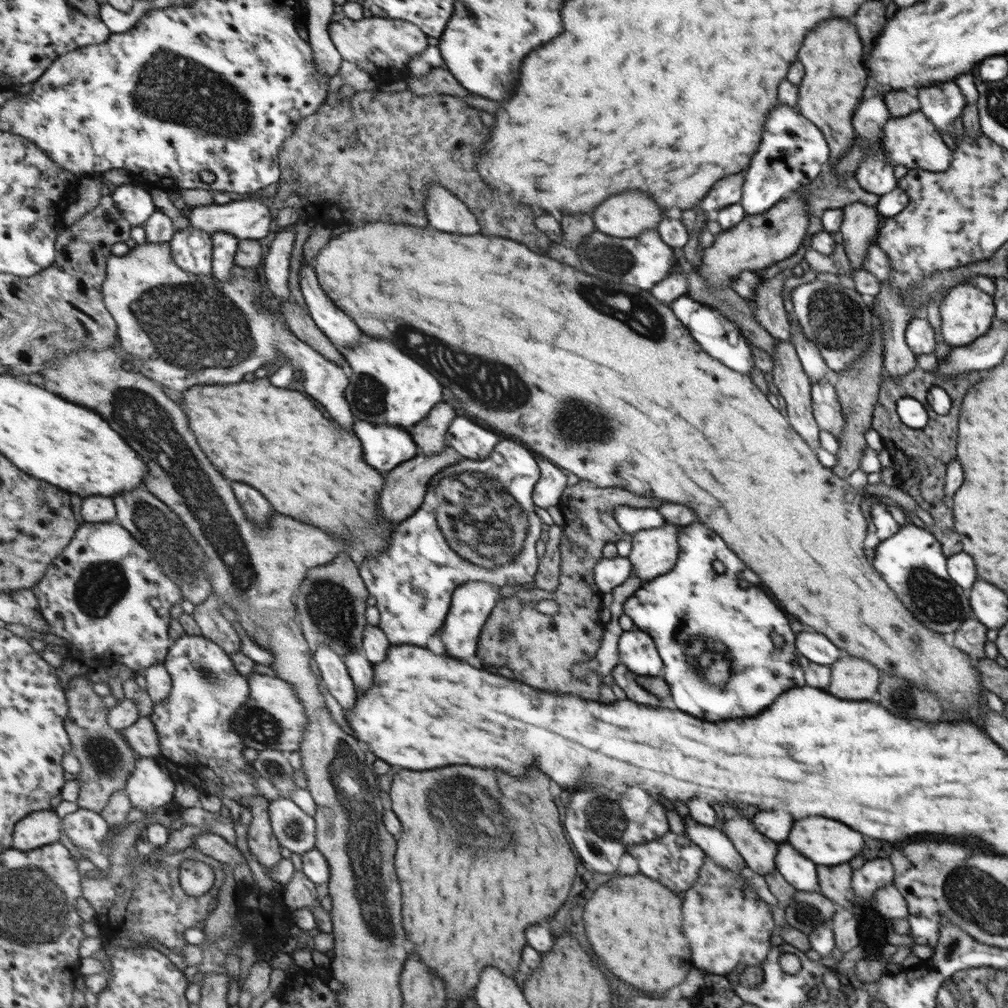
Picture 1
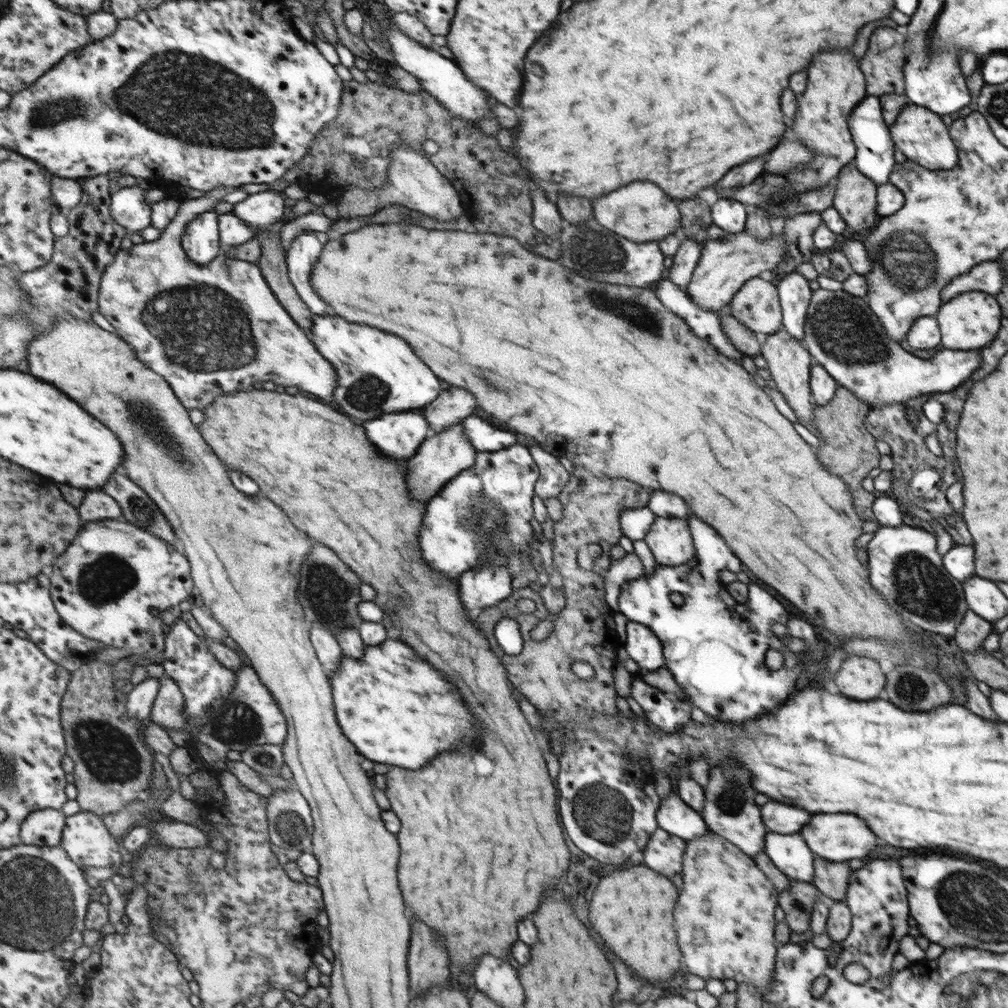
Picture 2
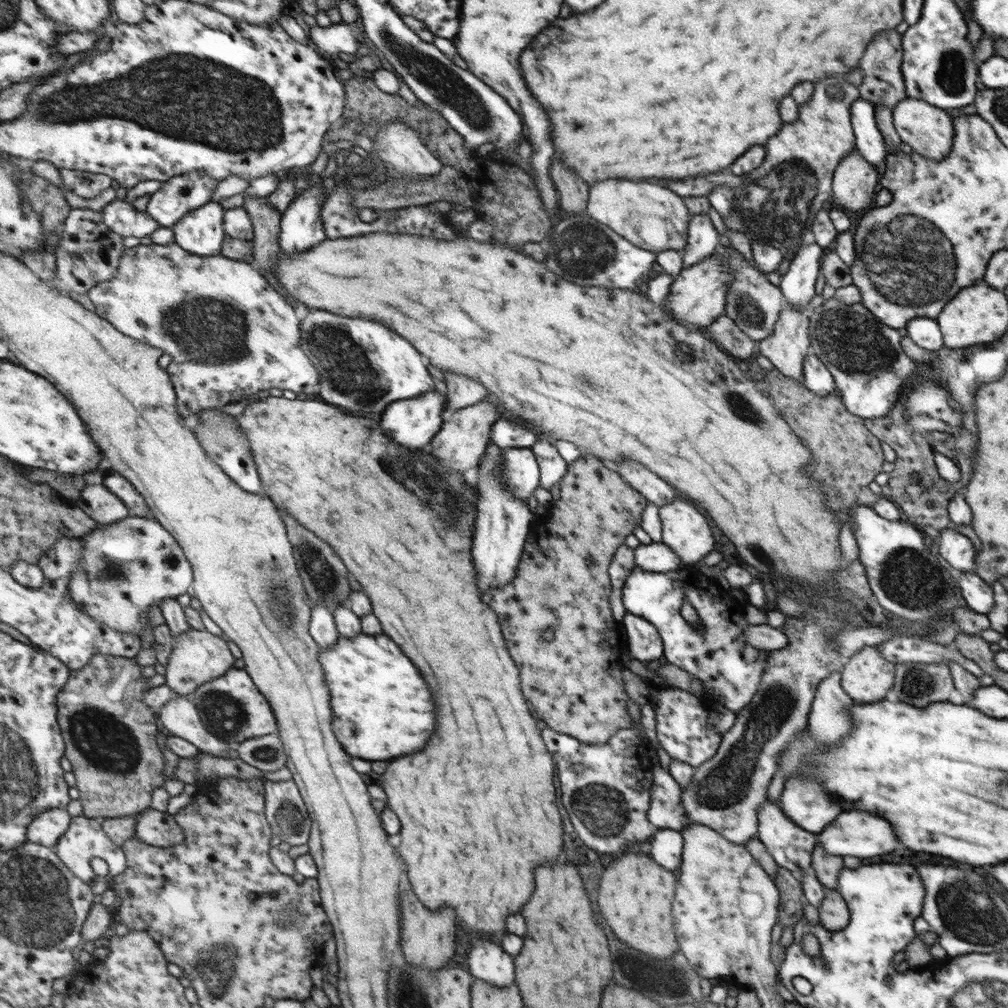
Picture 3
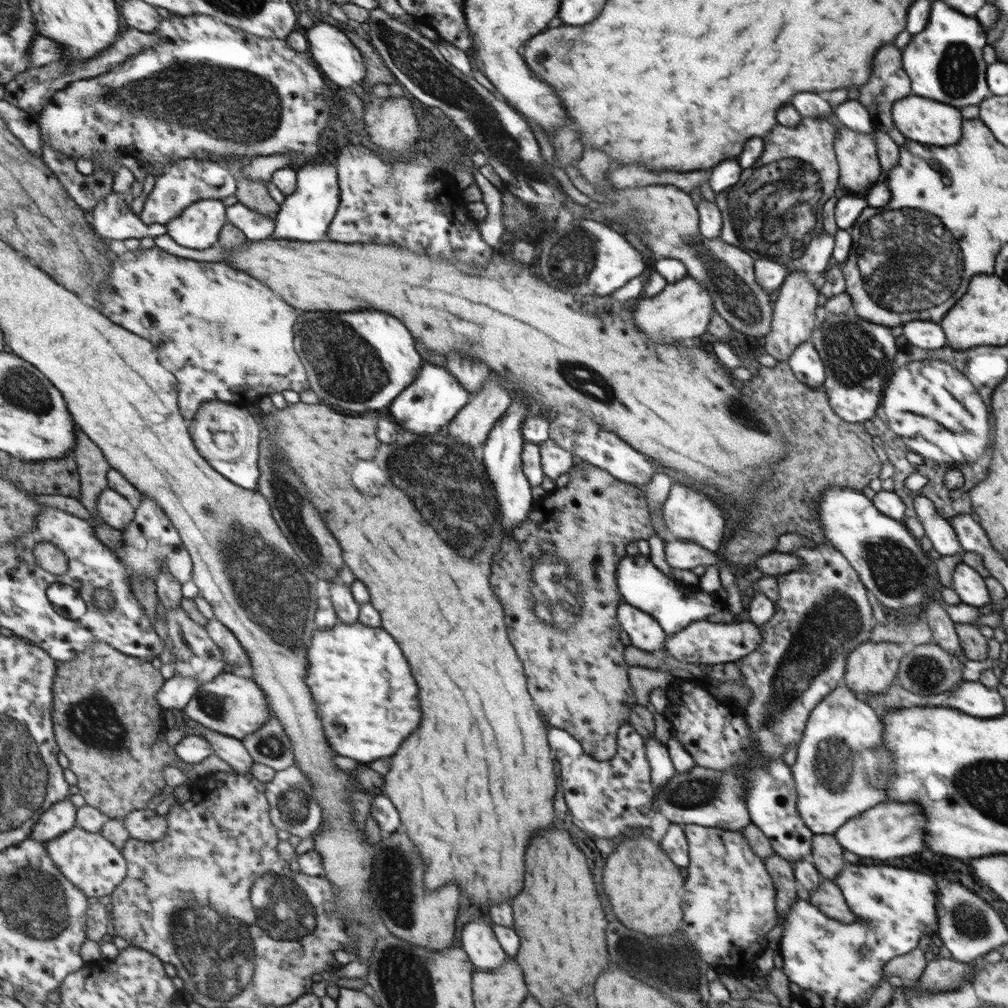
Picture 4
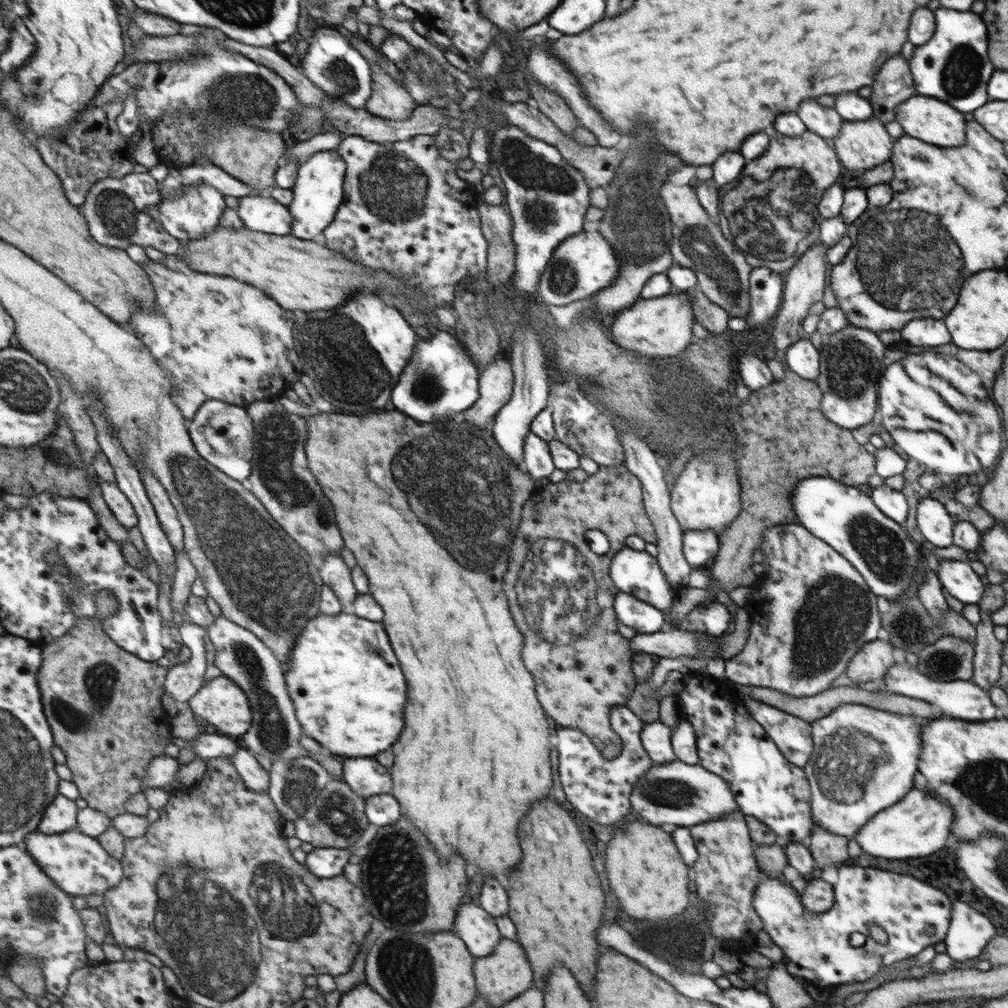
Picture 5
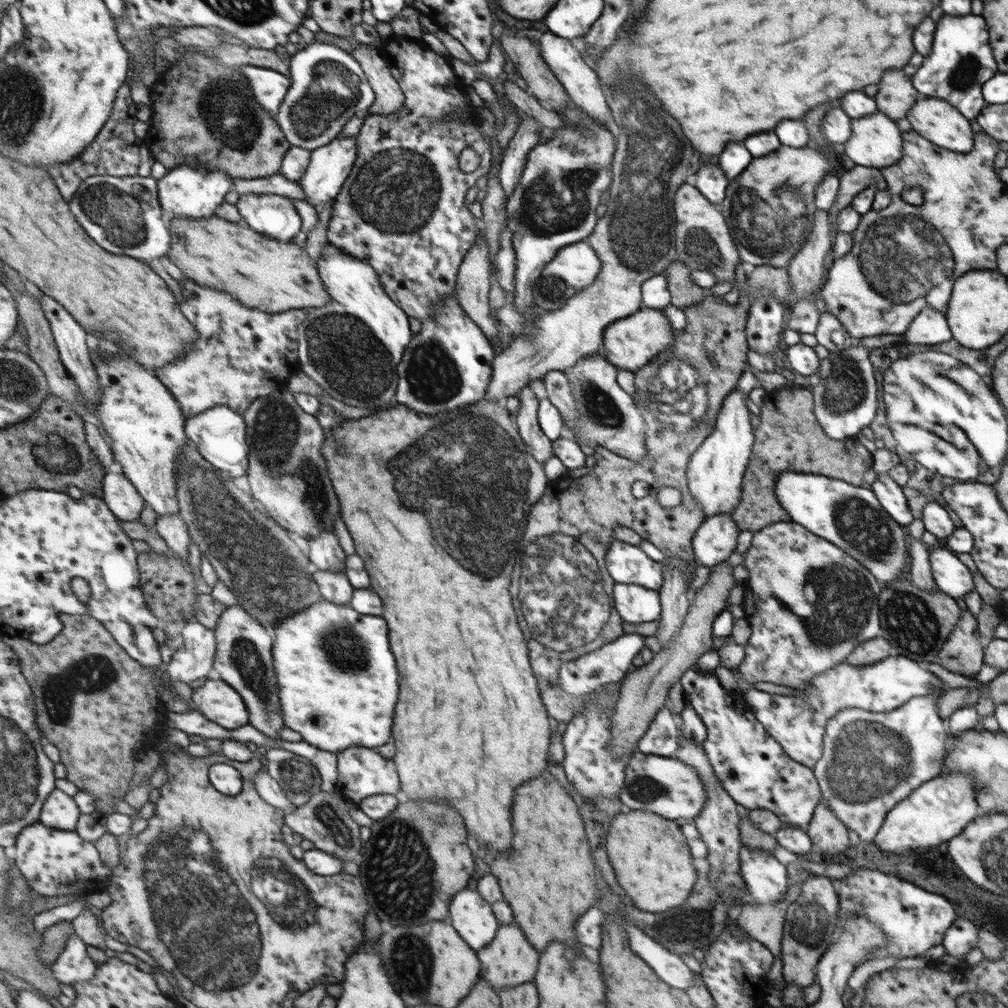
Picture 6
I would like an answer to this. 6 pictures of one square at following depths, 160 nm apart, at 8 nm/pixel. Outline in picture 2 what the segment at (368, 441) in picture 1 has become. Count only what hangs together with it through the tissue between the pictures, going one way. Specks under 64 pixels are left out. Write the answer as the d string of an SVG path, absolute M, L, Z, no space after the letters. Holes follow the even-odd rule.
M416 409L384 414L366 422L364 428L368 428L368 440L372 440L384 456L392 460L402 458L404 462L417 453L418 446L422 446L430 425L423 409Z

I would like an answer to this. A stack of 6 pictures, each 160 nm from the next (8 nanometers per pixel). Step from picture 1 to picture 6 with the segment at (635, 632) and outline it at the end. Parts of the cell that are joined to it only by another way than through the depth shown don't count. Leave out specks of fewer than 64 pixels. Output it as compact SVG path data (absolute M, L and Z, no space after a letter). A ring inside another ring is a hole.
M616 583L614 608L623 621L640 624L659 620L661 600L657 590L634 583Z

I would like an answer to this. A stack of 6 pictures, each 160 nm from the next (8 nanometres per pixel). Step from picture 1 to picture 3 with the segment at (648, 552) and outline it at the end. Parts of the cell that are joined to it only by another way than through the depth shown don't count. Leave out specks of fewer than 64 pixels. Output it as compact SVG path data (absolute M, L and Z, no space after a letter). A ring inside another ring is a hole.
M680 498L659 507L662 523L662 542L668 545L686 564L706 558L716 538L710 528L709 518Z

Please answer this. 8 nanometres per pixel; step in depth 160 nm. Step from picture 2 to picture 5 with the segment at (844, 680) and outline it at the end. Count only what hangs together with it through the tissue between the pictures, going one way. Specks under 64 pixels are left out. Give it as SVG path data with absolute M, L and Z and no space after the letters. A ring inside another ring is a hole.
M885 637L863 644L847 664L845 673L853 682L878 682L894 666L894 646Z

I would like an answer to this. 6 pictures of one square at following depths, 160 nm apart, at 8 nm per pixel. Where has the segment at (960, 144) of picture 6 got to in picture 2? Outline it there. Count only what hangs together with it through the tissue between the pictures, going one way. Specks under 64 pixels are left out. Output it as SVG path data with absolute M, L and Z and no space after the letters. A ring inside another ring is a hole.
M908 103L899 112L894 124L889 127L895 147L901 150L908 161L921 164L926 170L948 170L956 166L959 162L959 152L956 152L955 142L948 136L948 128L944 126L939 114L932 112L929 108L921 107L917 104Z

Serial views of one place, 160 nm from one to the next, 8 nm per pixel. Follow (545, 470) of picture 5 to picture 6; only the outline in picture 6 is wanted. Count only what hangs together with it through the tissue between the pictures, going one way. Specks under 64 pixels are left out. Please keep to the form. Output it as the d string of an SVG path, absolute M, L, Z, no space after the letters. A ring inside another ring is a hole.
M528 386L524 387L517 397L520 399L520 406L514 416L514 424L518 427L520 436L525 440L531 453L543 465L553 456L553 446L538 422L539 400Z

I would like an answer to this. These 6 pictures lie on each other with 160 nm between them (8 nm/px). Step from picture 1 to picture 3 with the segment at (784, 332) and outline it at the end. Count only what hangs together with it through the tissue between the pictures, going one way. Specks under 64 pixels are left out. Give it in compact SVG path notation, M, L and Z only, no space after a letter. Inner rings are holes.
M722 236L722 248L724 252L728 252L727 260L734 273L734 282L727 296L724 314L739 325L752 340L767 339L773 333L772 330L775 330L774 324L778 322L783 308L786 307L785 296L782 296L778 286L768 281L768 272L764 272L763 268L756 268L756 264L752 264L748 256L743 256L731 247L728 236Z

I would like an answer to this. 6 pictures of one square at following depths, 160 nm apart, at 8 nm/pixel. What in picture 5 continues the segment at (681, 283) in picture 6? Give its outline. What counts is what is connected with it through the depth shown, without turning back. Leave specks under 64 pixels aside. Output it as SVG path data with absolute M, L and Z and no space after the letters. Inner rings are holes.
M695 289L687 292L692 297L692 307L700 324L709 332L723 333L727 330L727 323L731 320L728 313L704 293Z

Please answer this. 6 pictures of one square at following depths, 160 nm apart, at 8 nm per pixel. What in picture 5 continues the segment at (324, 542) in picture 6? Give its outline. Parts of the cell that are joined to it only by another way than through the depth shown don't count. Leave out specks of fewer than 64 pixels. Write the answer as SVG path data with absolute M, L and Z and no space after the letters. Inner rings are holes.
M342 554L328 555L326 560L318 563L321 576L325 584L329 584L340 596L344 604L354 604L359 597L360 591L352 580L352 570L342 558Z

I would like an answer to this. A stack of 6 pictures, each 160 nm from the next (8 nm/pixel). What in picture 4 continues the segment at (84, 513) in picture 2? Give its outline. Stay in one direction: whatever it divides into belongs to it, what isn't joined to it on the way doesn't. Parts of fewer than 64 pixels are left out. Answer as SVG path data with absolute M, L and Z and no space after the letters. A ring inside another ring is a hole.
M111 487L102 493L99 511L104 522L121 531L129 528L137 517L137 508L134 503L127 496L120 494Z

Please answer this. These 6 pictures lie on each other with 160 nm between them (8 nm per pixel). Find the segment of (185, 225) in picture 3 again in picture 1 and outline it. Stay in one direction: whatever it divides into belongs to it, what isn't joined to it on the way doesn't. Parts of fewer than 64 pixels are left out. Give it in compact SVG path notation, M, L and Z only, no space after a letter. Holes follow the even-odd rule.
M193 225L178 231L172 252L177 263L192 274L210 276L215 269L215 241L213 235Z

